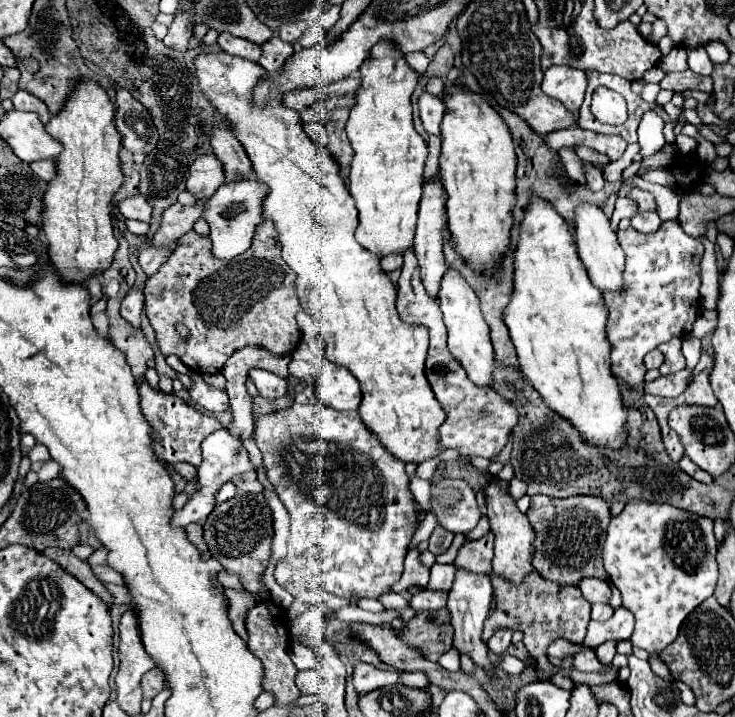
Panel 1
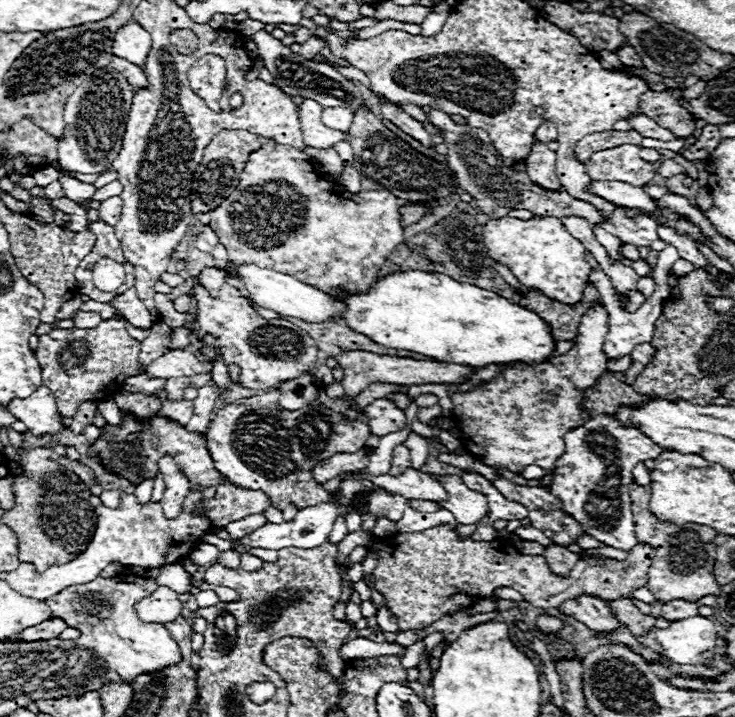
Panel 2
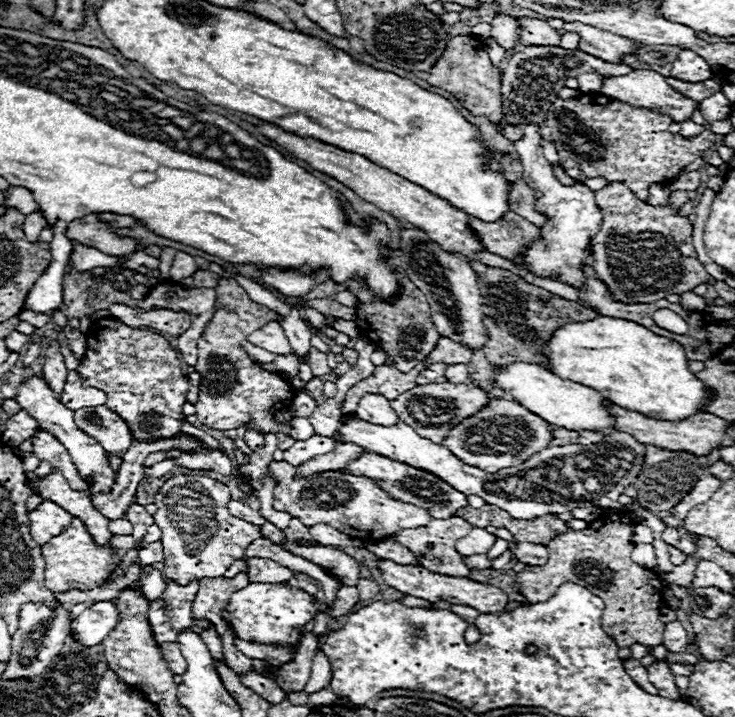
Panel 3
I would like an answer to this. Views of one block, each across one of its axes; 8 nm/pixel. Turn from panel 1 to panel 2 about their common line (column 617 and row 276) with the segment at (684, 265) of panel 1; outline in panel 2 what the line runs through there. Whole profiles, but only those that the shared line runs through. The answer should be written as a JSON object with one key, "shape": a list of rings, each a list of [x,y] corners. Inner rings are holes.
{"shape":[[[276,140],[248,156],[240,184],[210,214],[210,226],[226,246],[230,262],[272,268],[324,292],[334,286],[364,292],[376,280],[388,254],[404,242],[396,196],[386,190],[352,194],[324,180],[308,154]]]}

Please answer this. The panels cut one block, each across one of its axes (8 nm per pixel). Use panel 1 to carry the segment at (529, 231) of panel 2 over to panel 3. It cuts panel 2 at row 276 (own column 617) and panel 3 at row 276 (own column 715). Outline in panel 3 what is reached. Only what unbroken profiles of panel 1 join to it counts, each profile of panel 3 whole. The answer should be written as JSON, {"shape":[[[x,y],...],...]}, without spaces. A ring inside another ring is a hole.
{"shape":[[[526,124],[524,134],[526,134],[526,138],[514,144],[516,154],[522,162],[522,180],[532,190],[542,194],[536,198],[536,210],[546,216],[546,222],[540,228],[540,240],[534,240],[530,244],[530,248],[526,250],[524,262],[514,262],[514,264],[518,268],[526,268],[528,272],[532,272],[540,278],[550,278],[550,280],[568,284],[572,288],[582,288],[586,284],[586,276],[584,276],[582,268],[592,264],[592,260],[594,260],[594,254],[590,250],[590,240],[602,228],[602,222],[604,222],[602,212],[596,206],[594,192],[588,186],[584,186],[584,184],[564,186],[554,178],[554,174],[550,172],[548,160],[542,154],[540,134],[536,132],[536,126]]]}

